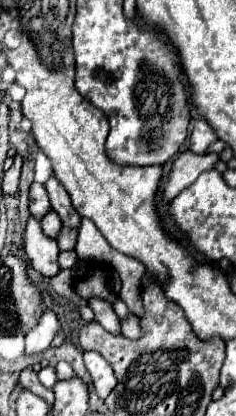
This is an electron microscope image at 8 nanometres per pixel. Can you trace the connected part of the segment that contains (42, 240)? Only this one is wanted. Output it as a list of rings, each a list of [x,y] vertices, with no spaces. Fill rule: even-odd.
[[[34,216],[28,218],[26,224],[26,232],[24,232],[24,250],[32,262],[32,268],[36,272],[40,272],[42,276],[54,276],[60,272],[58,262],[58,244],[54,238],[48,238],[42,228],[40,222],[34,220]]]

